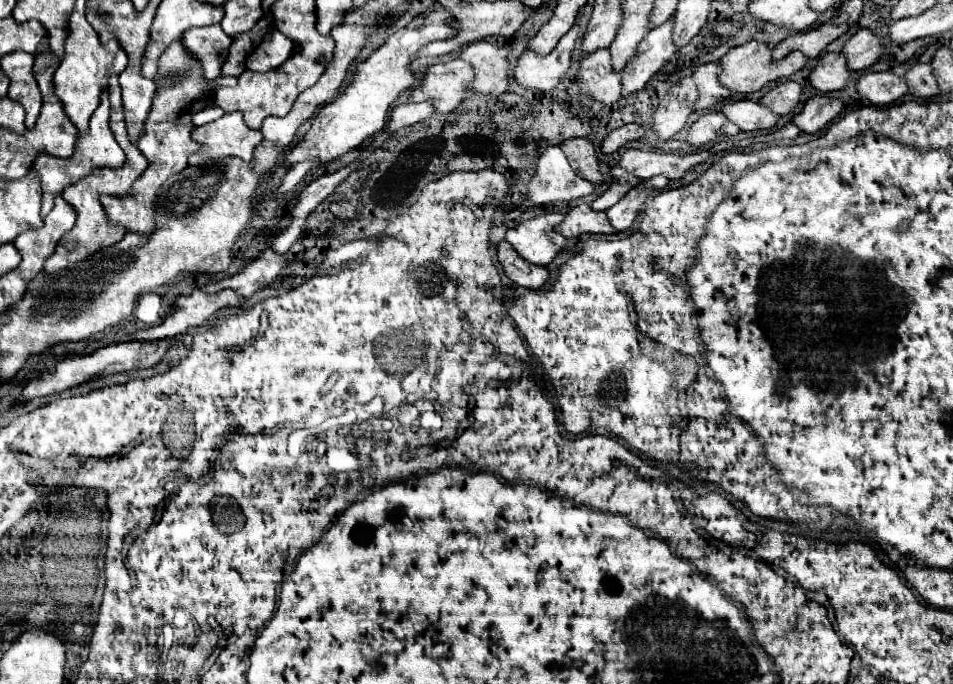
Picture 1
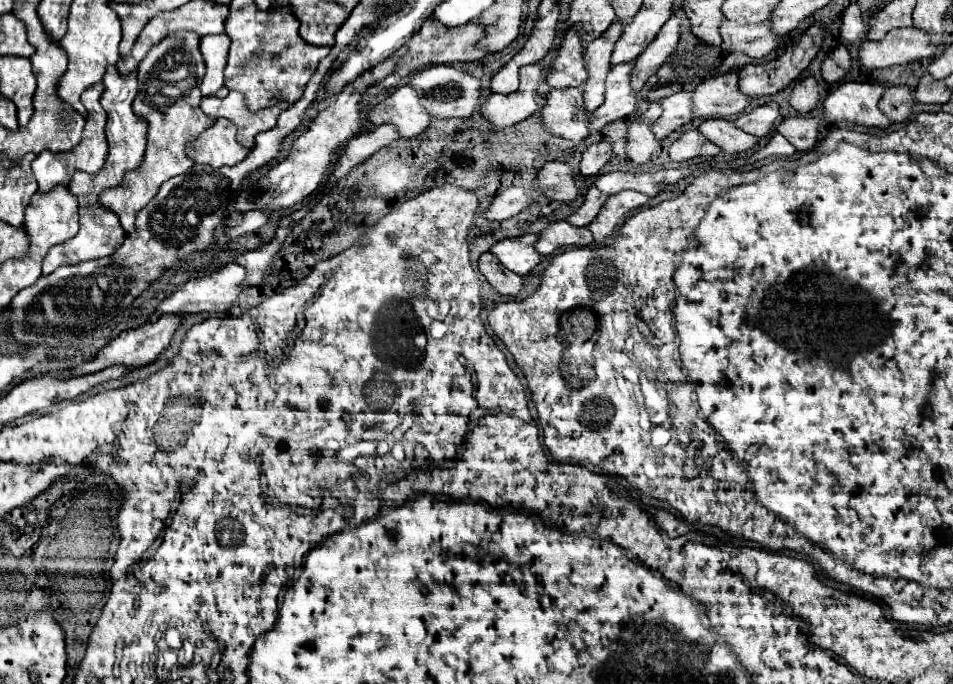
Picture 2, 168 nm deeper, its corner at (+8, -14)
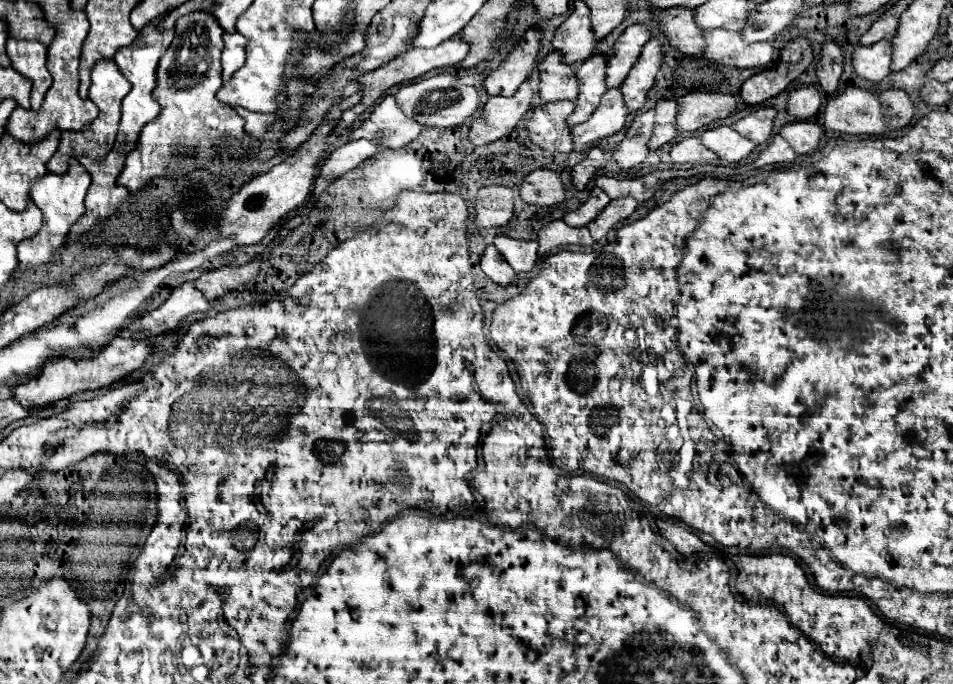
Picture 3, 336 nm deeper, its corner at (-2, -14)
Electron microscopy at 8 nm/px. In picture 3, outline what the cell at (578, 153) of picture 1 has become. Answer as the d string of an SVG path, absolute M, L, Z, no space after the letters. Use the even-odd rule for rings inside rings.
M536 169L520 181L520 197L528 205L552 207L562 203L566 195L564 195L562 181L556 173L548 169ZM524 187L526 187L526 195L524 195Z

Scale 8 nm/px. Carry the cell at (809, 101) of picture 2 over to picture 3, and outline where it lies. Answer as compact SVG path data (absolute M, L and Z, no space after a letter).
M800 85L788 93L786 113L790 113L798 121L806 121L818 115L822 103L822 93L812 85Z

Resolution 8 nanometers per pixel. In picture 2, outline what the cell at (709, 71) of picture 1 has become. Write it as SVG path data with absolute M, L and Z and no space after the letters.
M692 91L674 93L674 95L662 99L660 103L664 107L664 113L658 119L658 123L654 123L654 127L652 127L654 135L658 135L658 139L668 137L670 133L674 133L676 129L680 129L682 125L686 125L694 119Z

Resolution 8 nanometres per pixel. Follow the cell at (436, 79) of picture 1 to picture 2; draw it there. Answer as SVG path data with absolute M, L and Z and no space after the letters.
M402 85L386 101L378 103L368 119L374 125L394 123L402 137L414 137L430 125L432 115L422 107L418 91L412 85Z

